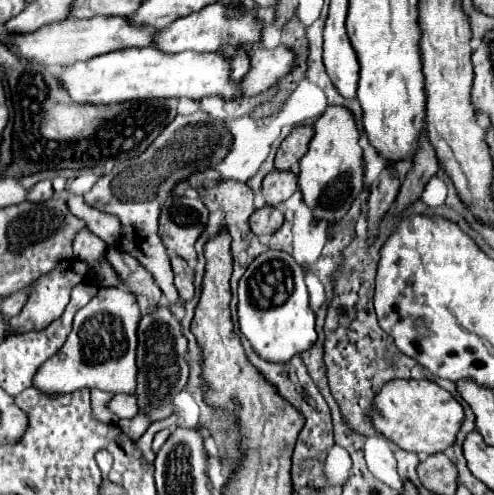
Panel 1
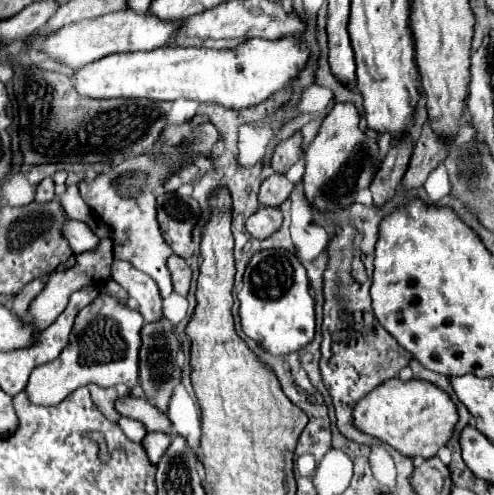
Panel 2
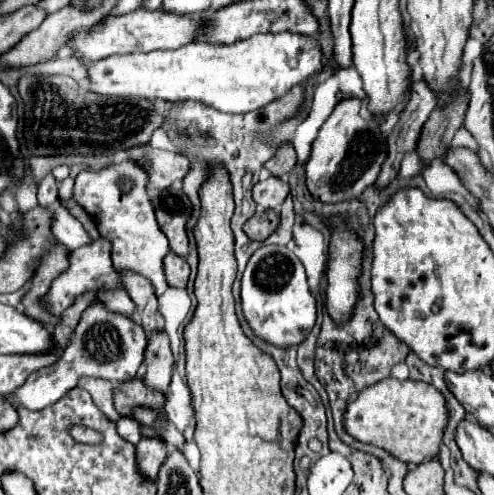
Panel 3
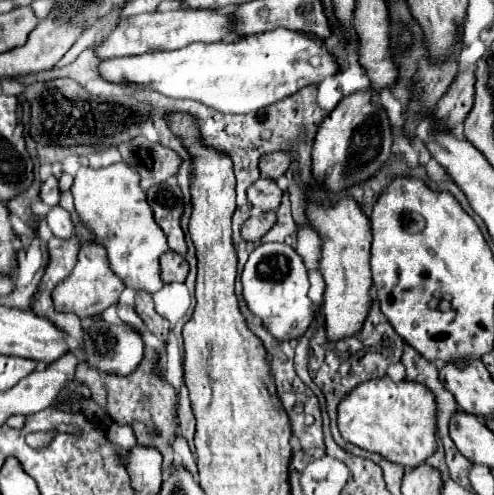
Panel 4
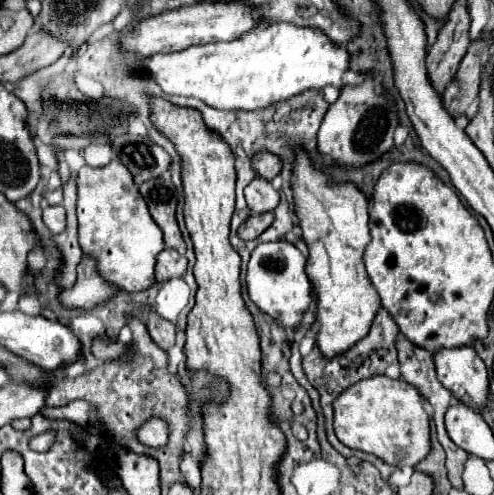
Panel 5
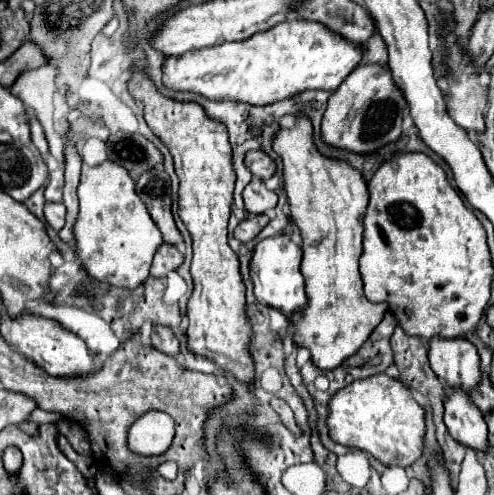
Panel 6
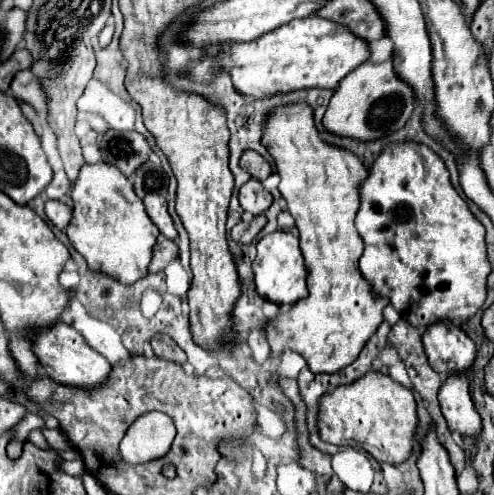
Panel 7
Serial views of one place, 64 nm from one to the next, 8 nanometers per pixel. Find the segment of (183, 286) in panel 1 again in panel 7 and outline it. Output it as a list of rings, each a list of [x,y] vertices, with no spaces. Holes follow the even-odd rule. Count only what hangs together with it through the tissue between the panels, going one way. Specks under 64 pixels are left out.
[[[158,236],[158,242],[156,242],[154,250],[152,250],[152,260],[150,260],[148,270],[150,270],[152,274],[164,270],[166,264],[168,264],[172,258],[176,258],[176,256],[178,256],[178,246],[176,246],[172,240],[168,240],[168,238],[164,238],[164,236]]]

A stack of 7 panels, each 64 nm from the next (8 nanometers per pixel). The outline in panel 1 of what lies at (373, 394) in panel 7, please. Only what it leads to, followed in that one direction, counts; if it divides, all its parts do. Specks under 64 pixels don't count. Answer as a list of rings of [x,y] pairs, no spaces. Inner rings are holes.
[[[390,380],[376,394],[370,416],[376,432],[386,436],[398,448],[414,454],[438,454],[454,444],[464,420],[464,410],[450,392],[432,380]]]

